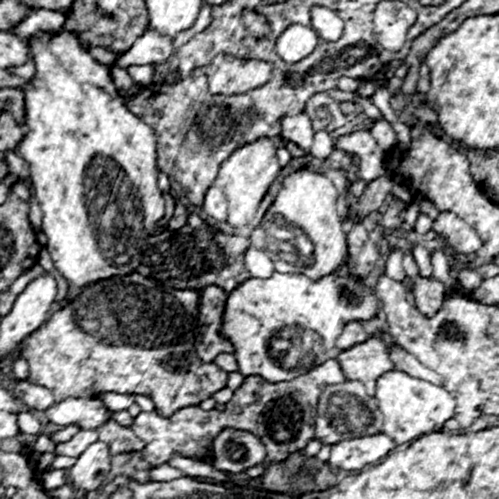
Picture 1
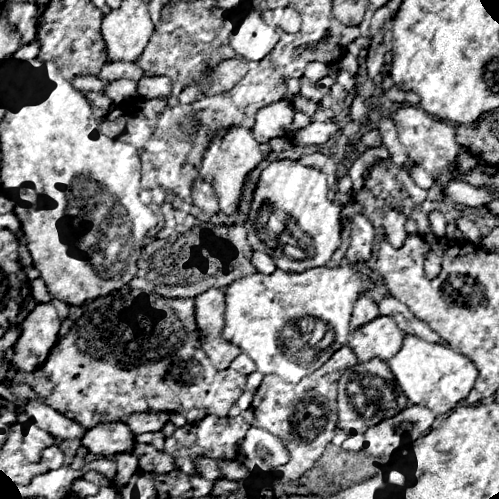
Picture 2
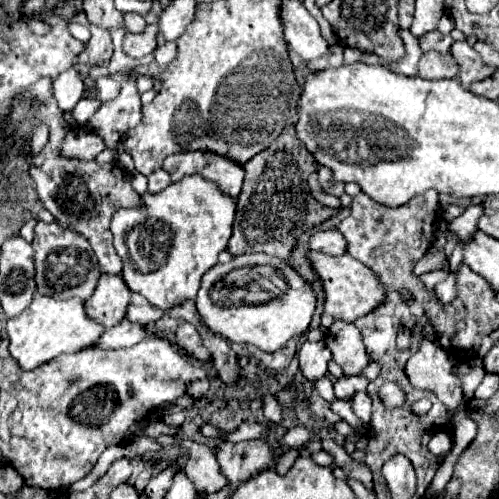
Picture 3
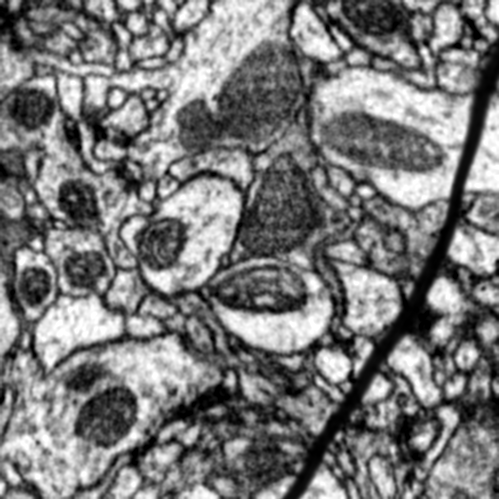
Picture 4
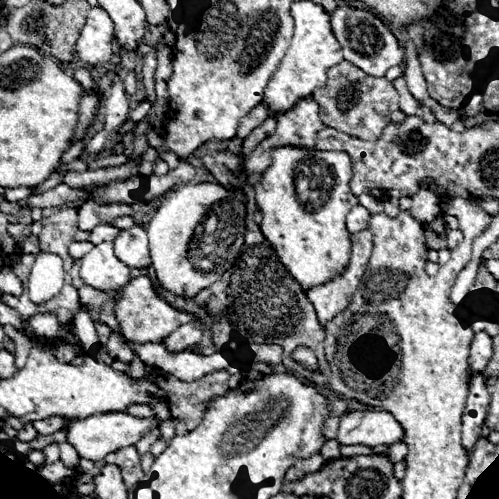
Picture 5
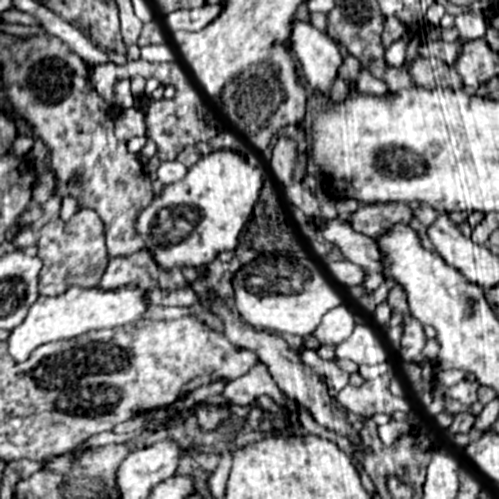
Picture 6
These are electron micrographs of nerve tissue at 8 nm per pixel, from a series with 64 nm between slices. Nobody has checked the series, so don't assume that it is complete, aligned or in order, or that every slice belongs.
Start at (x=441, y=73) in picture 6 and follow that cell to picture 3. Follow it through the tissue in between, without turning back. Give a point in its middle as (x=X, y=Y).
(x=432, y=66)

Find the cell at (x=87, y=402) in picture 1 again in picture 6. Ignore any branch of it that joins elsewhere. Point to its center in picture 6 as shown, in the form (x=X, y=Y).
(x=192, y=20)

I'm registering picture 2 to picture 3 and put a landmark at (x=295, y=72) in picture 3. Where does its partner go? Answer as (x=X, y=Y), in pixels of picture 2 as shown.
(x=77, y=310)

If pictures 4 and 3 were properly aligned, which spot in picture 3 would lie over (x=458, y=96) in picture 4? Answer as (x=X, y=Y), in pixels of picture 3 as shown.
(x=436, y=84)

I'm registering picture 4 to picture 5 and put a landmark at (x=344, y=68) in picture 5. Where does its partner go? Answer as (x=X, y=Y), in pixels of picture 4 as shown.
(x=67, y=285)

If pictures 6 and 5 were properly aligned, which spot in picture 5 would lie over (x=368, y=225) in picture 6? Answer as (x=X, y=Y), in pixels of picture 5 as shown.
(x=205, y=389)

